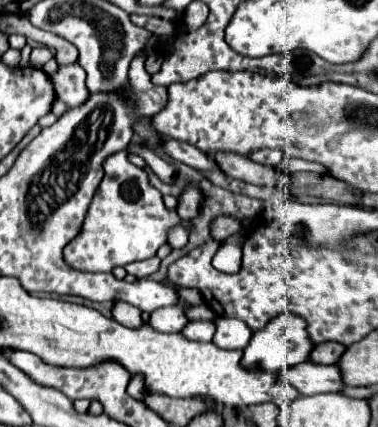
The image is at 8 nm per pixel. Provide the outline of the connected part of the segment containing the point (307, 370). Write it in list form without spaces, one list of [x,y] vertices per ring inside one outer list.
[[[311,361],[281,371],[279,383],[291,383],[301,395],[339,393],[345,387],[337,365],[315,365]]]

